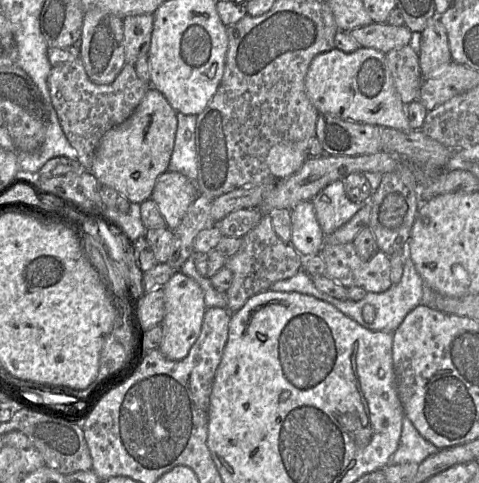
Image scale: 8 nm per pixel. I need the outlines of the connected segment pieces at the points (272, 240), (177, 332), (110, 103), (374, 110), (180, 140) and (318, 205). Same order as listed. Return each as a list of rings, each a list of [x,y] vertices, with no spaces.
[[[264,215],[260,222],[242,237],[238,252],[226,260],[224,267],[232,272],[232,282],[226,291],[226,309],[230,313],[237,312],[252,296],[269,290],[277,281],[294,276],[303,269],[304,260],[290,243],[283,242],[276,235],[269,215]]]
[[[175,272],[162,288],[165,303],[164,317],[160,325],[163,338],[158,349],[169,360],[182,360],[200,335],[206,312],[204,293],[194,279],[182,272]]]
[[[80,57],[53,66],[47,83],[51,103],[61,128],[71,146],[77,151],[77,161],[86,170],[91,168],[95,149],[102,136],[124,122],[151,88],[150,83],[143,82],[138,77],[134,65],[129,63],[125,63],[111,84],[95,84],[88,78]]]
[[[359,47],[351,53],[345,53],[333,48],[328,52],[320,53],[312,59],[305,76],[304,85],[308,99],[319,114],[330,114],[343,120],[384,126],[403,132],[411,130],[406,105],[401,101],[394,86],[386,54],[379,50]]]
[[[176,112],[177,130],[168,170],[179,172],[196,184],[197,156],[195,145],[196,115]]]
[[[336,180],[322,189],[311,202],[317,221],[327,236],[347,223],[366,201],[352,202],[346,195],[343,180]]]

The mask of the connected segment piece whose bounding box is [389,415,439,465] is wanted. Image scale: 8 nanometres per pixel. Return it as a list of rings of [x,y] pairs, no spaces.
[[[404,415],[399,446],[389,464],[421,464],[425,459],[437,453],[439,449],[427,441]]]

